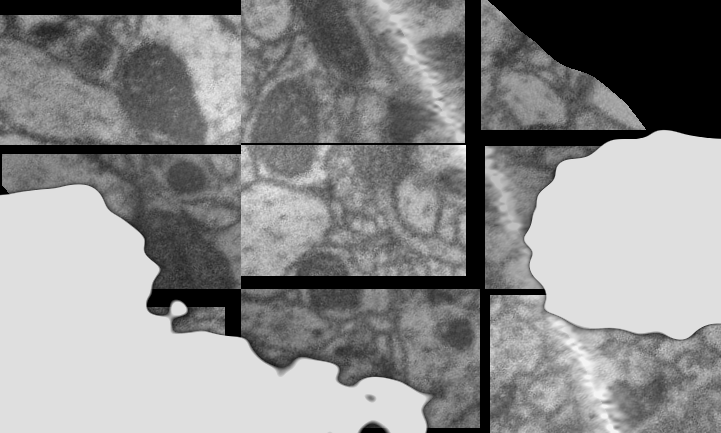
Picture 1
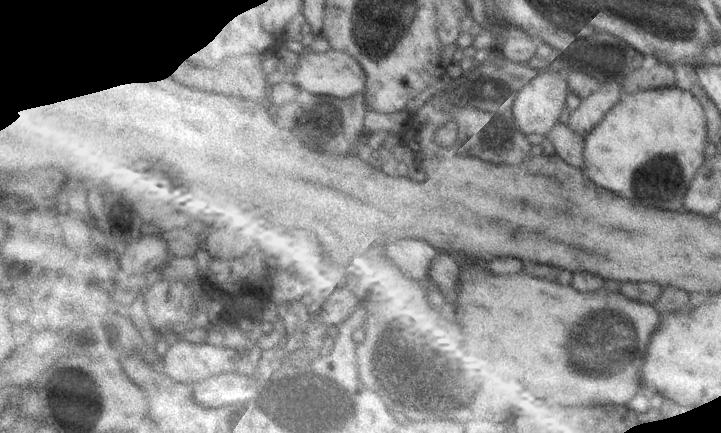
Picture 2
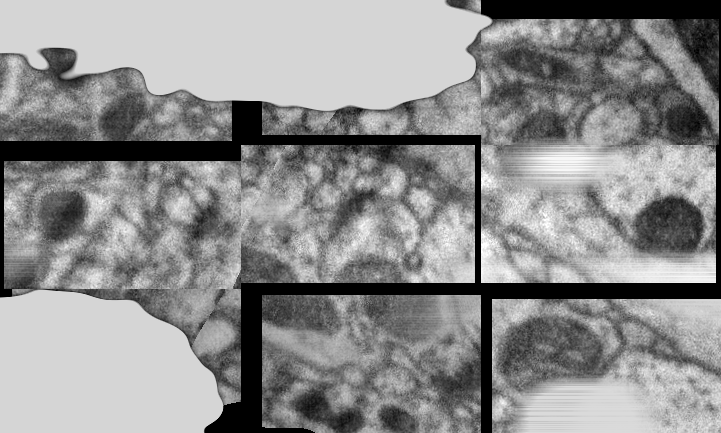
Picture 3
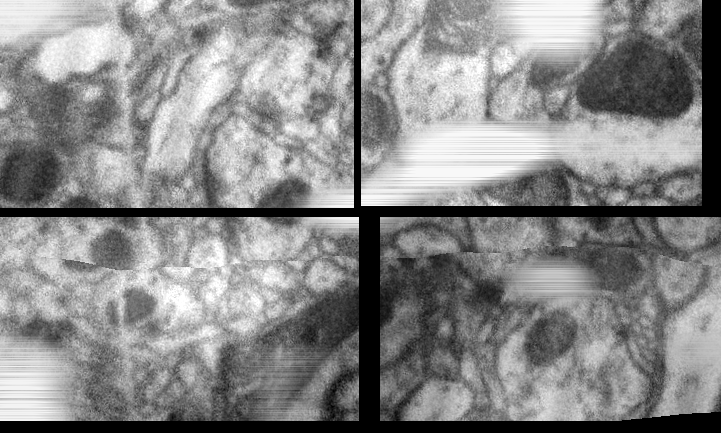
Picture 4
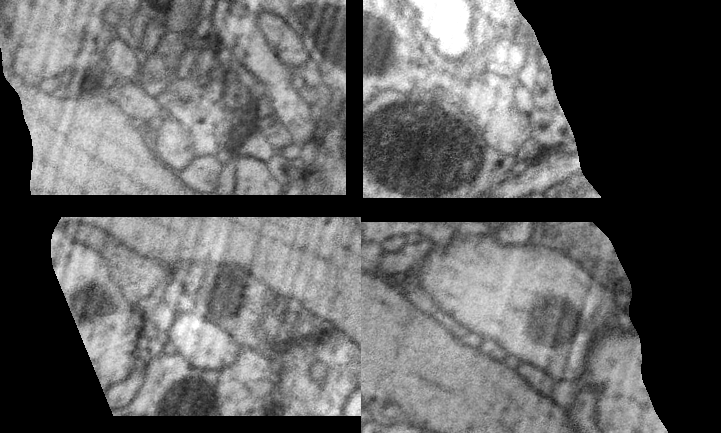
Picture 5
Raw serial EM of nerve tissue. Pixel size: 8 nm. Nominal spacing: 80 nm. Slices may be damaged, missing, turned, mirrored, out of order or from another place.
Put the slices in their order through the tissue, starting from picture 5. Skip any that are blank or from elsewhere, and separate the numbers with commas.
5, 2, 3, 1, 4

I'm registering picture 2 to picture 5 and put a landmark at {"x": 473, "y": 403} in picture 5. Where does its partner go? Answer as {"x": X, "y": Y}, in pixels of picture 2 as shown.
{"x": 607, "y": 230}

